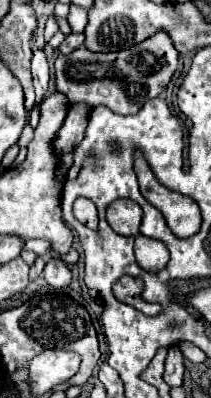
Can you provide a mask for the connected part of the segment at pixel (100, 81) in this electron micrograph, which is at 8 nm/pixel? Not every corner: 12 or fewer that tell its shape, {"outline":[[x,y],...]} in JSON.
{"outline":[[167,32],[121,52],[55,60],[69,104],[137,114],[167,88]]}

